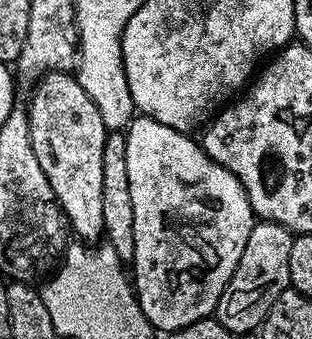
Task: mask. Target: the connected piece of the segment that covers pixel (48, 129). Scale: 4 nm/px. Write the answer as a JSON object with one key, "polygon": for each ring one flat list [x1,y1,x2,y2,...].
{"polygon":[[67,71,47,72,31,91,32,100,26,103,26,110,34,157,38,157,38,165,42,165,42,173,46,173,56,200,68,218,71,234,75,238,77,235,80,241,99,240,104,233,102,147,108,136,102,117,94,101,86,97,79,78]]}

